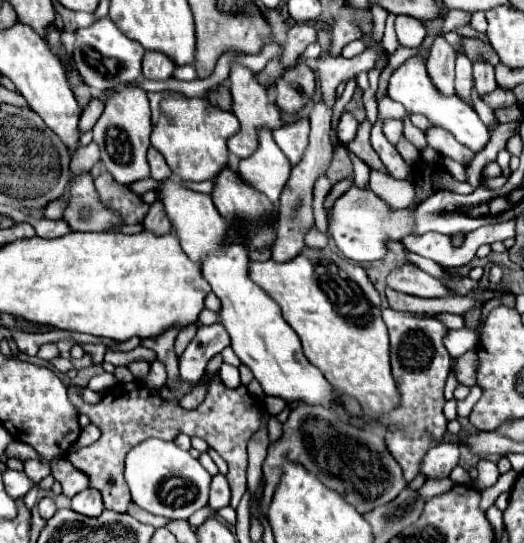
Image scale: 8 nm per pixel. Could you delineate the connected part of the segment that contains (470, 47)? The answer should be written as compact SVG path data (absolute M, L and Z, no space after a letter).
M465 38L465 40L463 40L463 48L465 48L465 52L467 52L467 56L469 56L471 60L475 60L477 56L483 56L483 60L489 60L491 64L499 64L499 58L497 58L497 54L491 50L491 46L485 44L485 42L479 40L479 38Z

